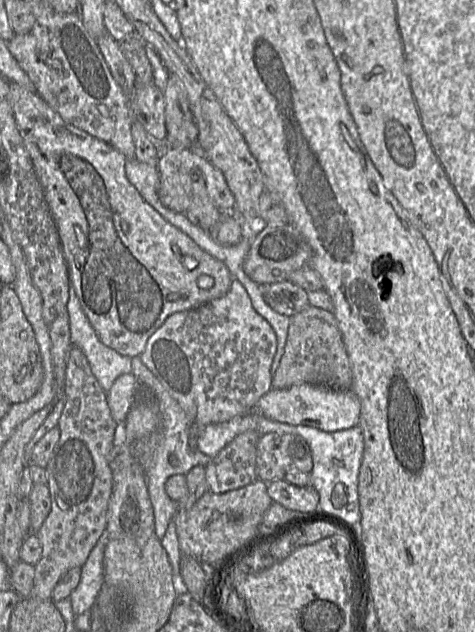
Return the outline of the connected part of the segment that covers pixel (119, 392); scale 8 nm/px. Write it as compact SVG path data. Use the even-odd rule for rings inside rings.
M131 373L120 375L112 384L107 397L113 420L124 424L131 407L137 401L138 379Z

